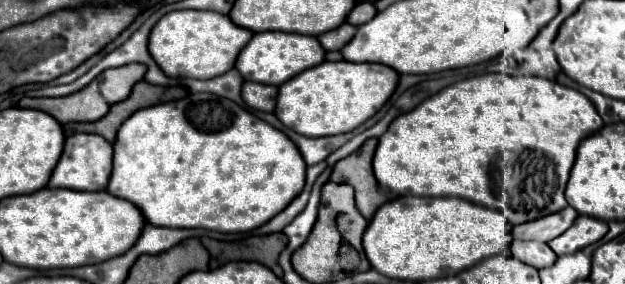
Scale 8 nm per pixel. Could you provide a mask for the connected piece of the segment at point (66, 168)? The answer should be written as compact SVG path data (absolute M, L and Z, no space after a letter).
M76 133L66 139L64 153L52 171L48 187L66 187L76 191L104 191L112 171L112 145L100 135Z

